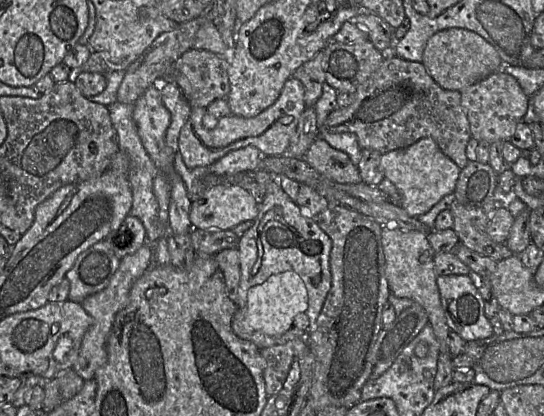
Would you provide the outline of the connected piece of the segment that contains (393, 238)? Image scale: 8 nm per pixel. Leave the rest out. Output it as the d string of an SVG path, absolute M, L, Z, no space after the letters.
M385 224L382 227L382 247L385 257L385 275L391 294L398 298L409 298L421 305L429 318L429 325L440 344L440 353L437 362L437 372L434 379L434 389L449 385L452 380L454 367L452 355L447 344L450 328L447 325L445 313L441 303L437 286L437 276L434 268L434 251L427 238L427 232L404 230L397 224Z

